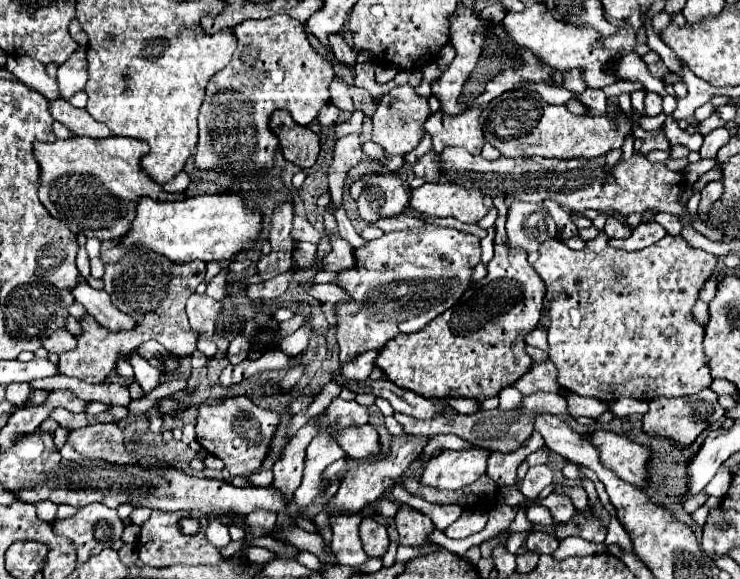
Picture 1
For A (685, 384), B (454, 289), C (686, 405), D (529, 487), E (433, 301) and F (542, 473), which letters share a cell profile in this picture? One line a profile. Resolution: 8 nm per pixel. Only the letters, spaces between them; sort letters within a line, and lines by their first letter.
A
B E
C
D F

